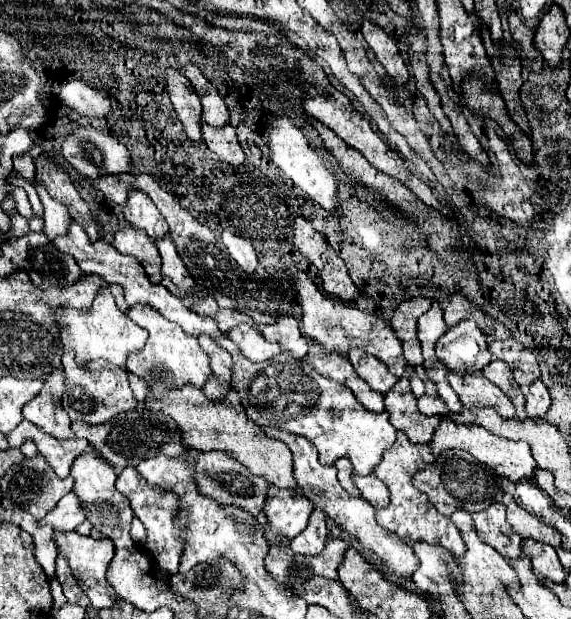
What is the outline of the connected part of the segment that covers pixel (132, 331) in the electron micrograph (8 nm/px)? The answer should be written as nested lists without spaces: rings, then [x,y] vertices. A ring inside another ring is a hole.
[[[108,287],[100,289],[90,309],[52,309],[52,315],[56,317],[56,323],[60,323],[60,337],[64,337],[64,347],[76,353],[78,365],[96,359],[108,359],[110,363],[126,369],[128,353],[142,349],[148,339],[148,331],[138,327],[126,313],[116,307],[116,301]]]

